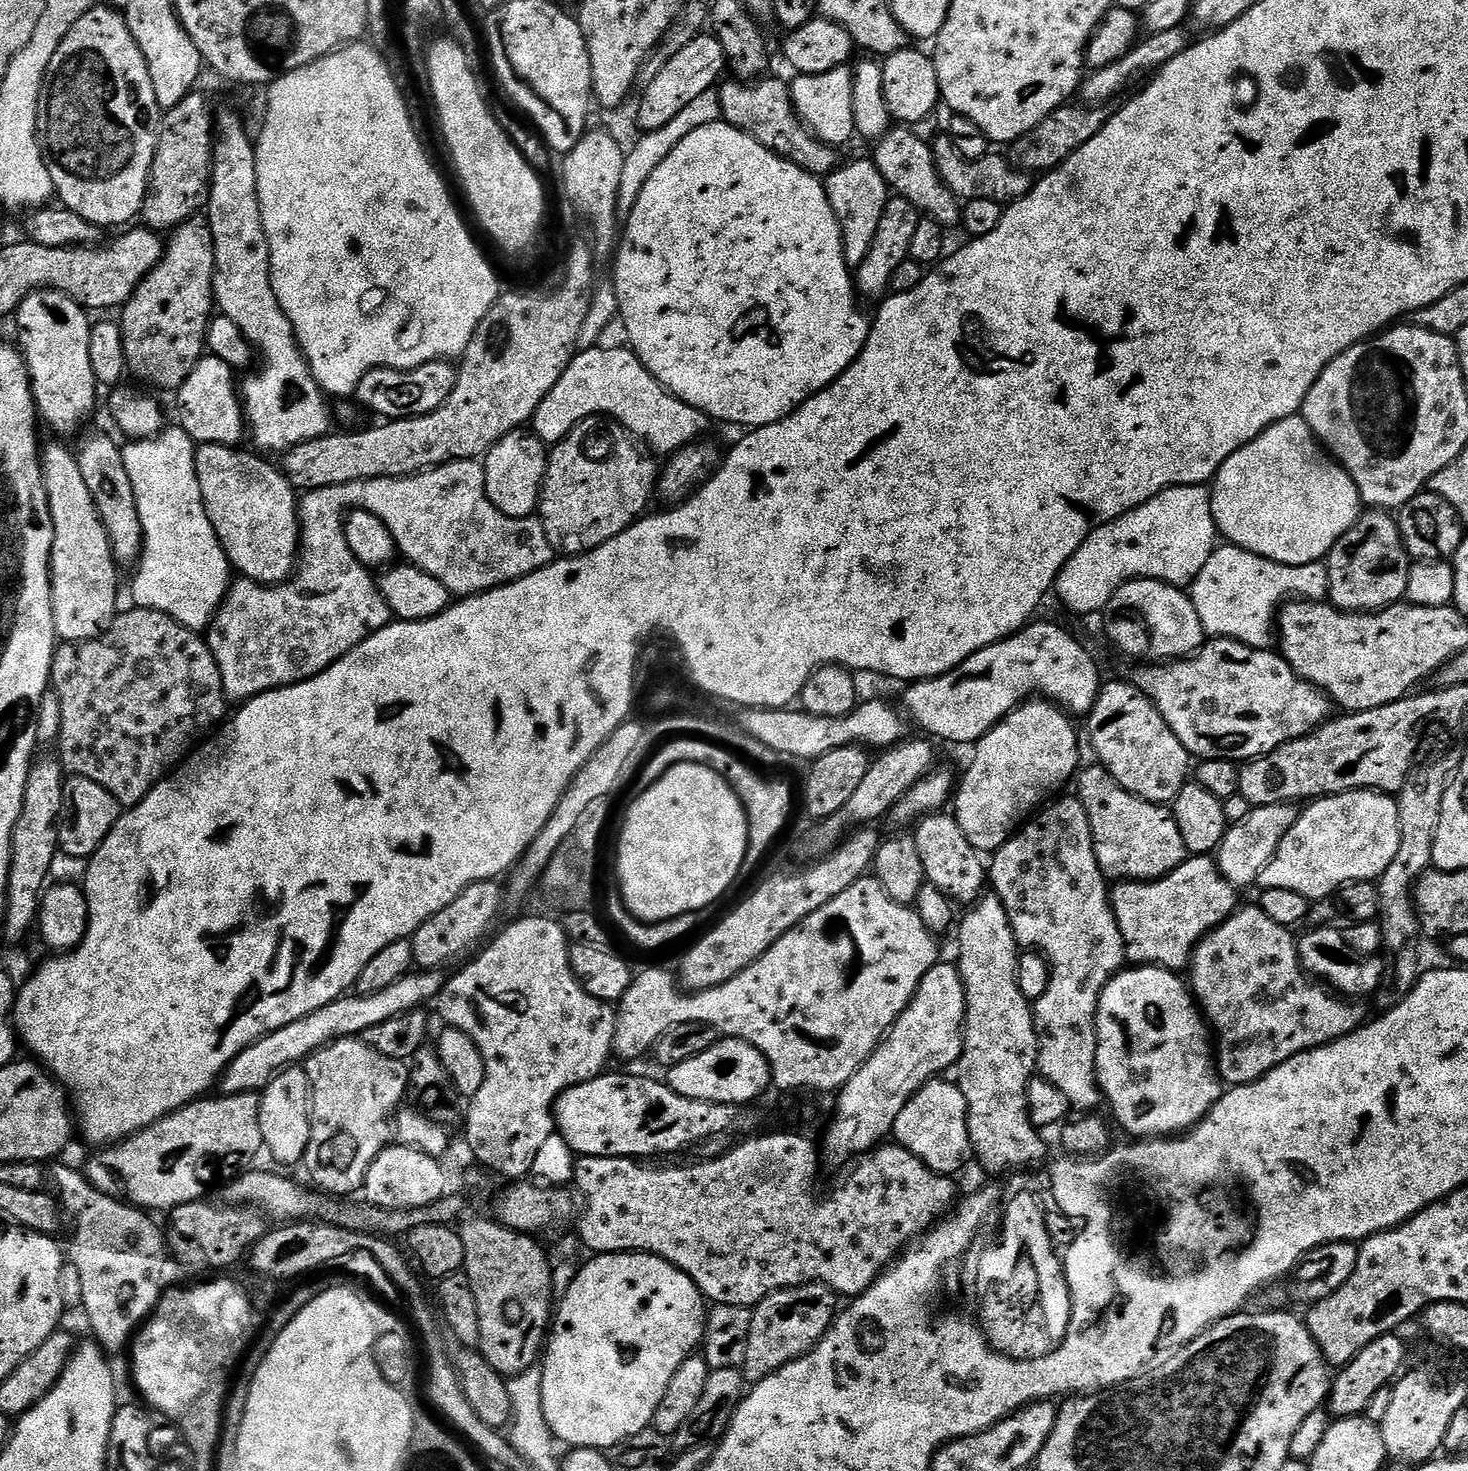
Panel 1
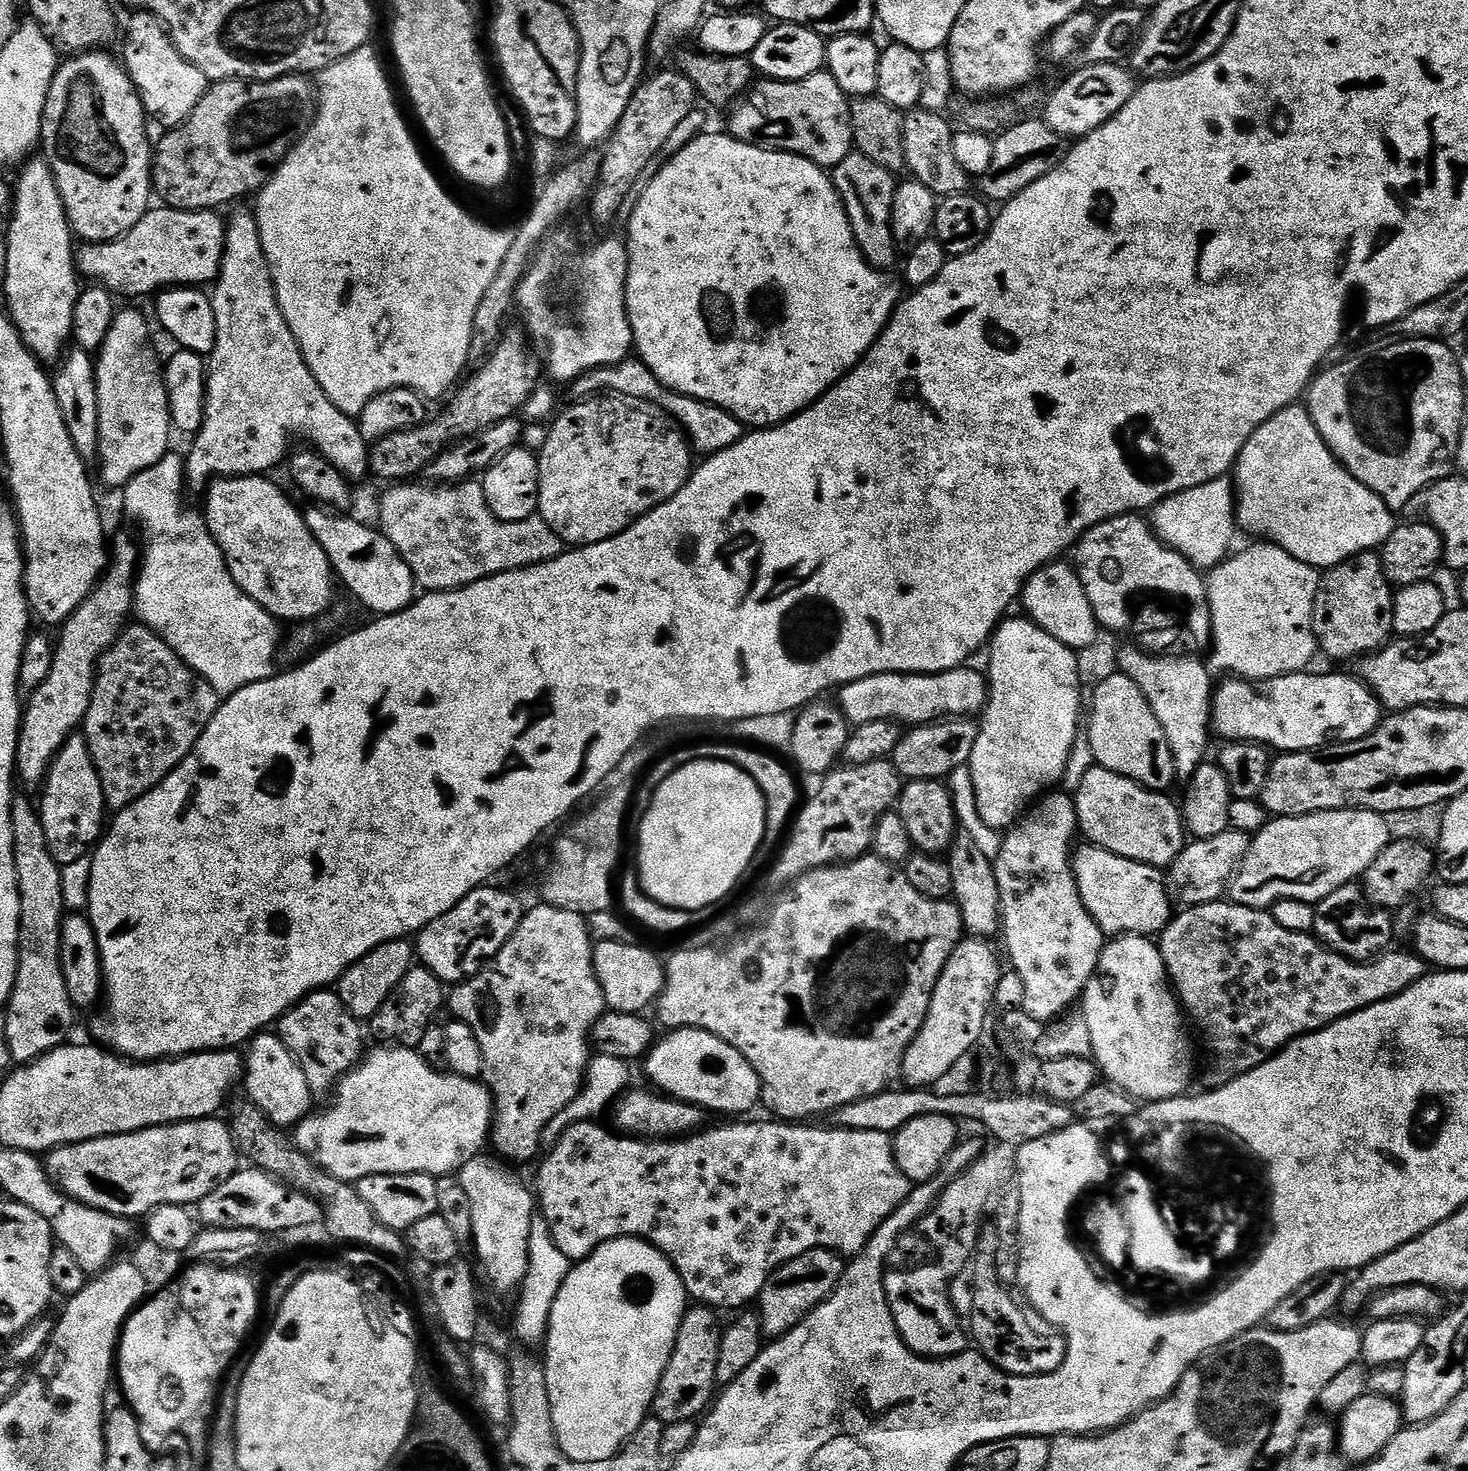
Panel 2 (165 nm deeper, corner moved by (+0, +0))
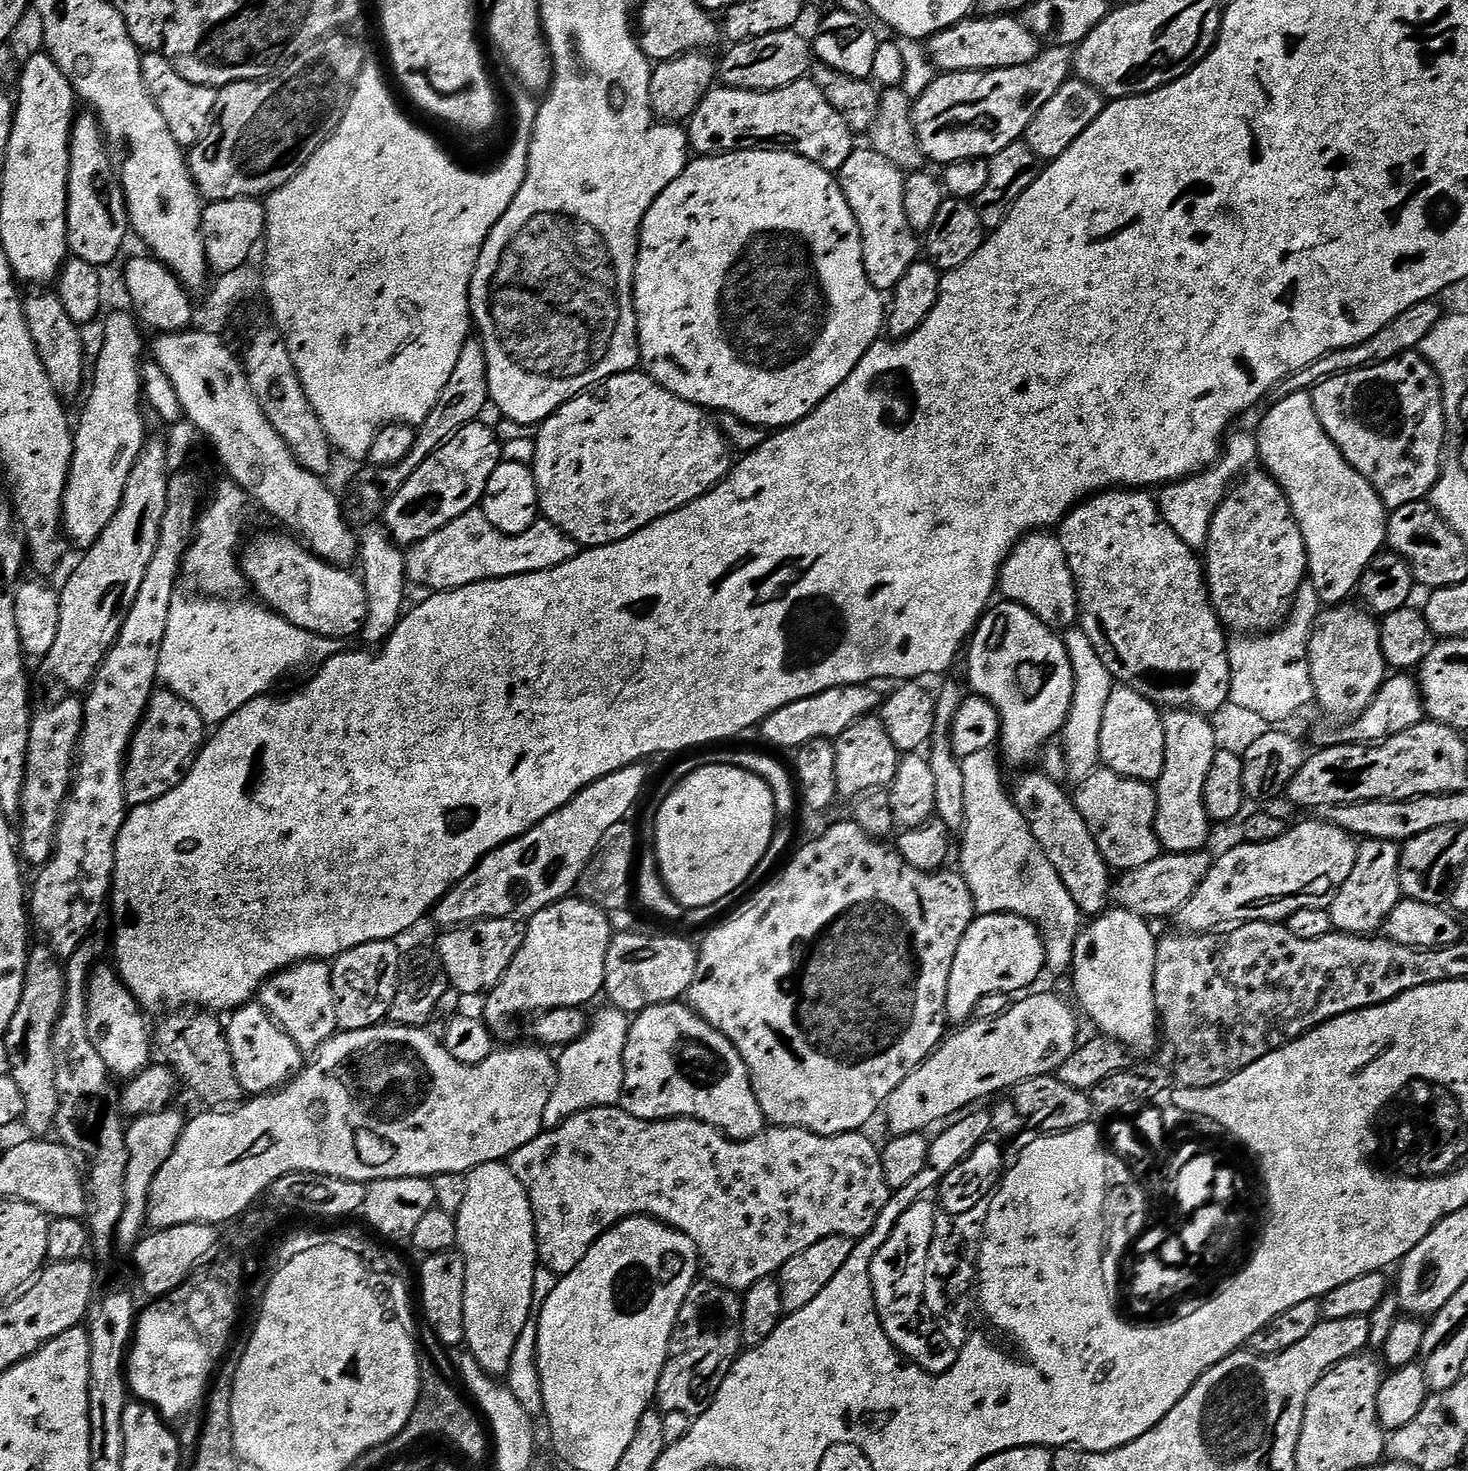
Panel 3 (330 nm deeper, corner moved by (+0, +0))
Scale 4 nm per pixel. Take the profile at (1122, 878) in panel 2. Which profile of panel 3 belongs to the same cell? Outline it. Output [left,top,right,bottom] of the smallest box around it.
[1010,771,1110,918]

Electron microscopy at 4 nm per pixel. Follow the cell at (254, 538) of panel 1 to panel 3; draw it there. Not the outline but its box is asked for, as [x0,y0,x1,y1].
[242,532,366,641]

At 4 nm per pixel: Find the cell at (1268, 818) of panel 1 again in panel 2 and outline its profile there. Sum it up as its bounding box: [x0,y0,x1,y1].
[1166,830,1252,906]

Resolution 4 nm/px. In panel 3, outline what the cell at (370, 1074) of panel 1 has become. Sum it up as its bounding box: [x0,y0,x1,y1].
[258,960,338,1054]

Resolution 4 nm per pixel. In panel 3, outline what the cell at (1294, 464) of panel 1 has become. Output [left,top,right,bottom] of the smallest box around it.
[1255,391,1388,606]

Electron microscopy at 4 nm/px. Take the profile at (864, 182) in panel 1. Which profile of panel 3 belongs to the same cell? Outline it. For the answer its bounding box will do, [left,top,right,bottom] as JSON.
[838,146,922,294]

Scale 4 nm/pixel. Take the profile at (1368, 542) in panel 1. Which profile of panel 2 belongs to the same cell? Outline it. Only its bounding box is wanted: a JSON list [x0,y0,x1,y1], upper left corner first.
[1314,551,1394,660]

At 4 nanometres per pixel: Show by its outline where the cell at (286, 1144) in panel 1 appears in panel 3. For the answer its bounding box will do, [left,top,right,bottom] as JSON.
[226,1002,305,1097]

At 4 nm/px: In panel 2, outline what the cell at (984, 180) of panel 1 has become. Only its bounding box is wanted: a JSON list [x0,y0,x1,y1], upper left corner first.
[902,110,974,197]

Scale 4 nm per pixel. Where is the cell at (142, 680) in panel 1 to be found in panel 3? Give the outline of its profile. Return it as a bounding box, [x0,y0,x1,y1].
[124,690,206,808]

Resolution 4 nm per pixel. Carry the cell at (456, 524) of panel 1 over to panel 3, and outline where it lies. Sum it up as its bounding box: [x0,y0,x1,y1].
[404,508,581,592]

